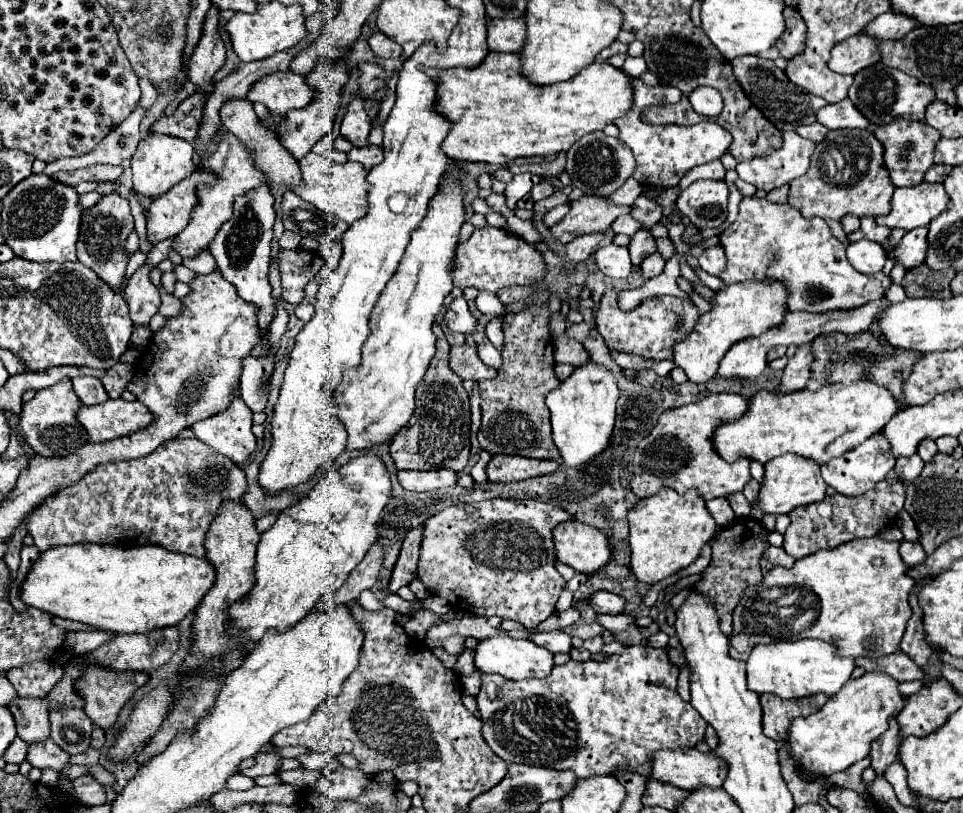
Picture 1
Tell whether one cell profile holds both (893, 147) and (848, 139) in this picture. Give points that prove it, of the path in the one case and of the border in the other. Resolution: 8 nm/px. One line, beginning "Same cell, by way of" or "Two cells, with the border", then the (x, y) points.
Two cells, with the border (874, 127), (874, 136), (876, 136), (876, 138), (880, 140), (880, 142), (884, 145), (884, 160), (886, 166), (888, 167), (893, 187), (895, 187)

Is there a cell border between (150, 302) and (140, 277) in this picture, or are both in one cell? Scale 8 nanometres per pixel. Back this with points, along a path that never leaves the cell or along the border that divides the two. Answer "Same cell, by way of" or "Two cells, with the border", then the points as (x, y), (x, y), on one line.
Same cell, by way of (144, 288)

